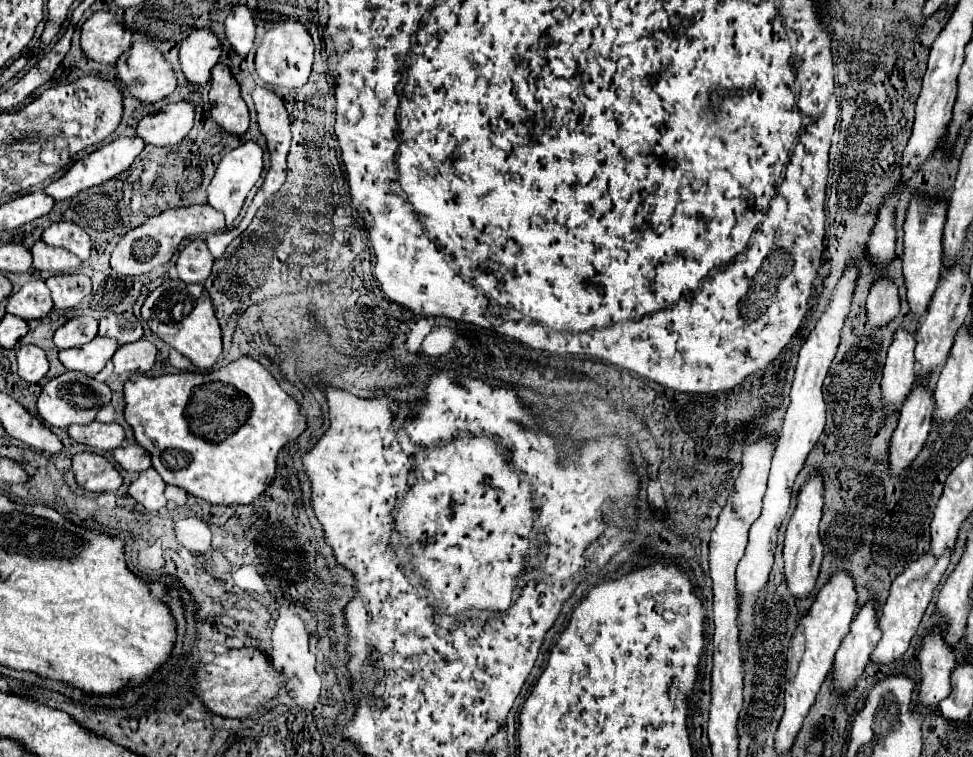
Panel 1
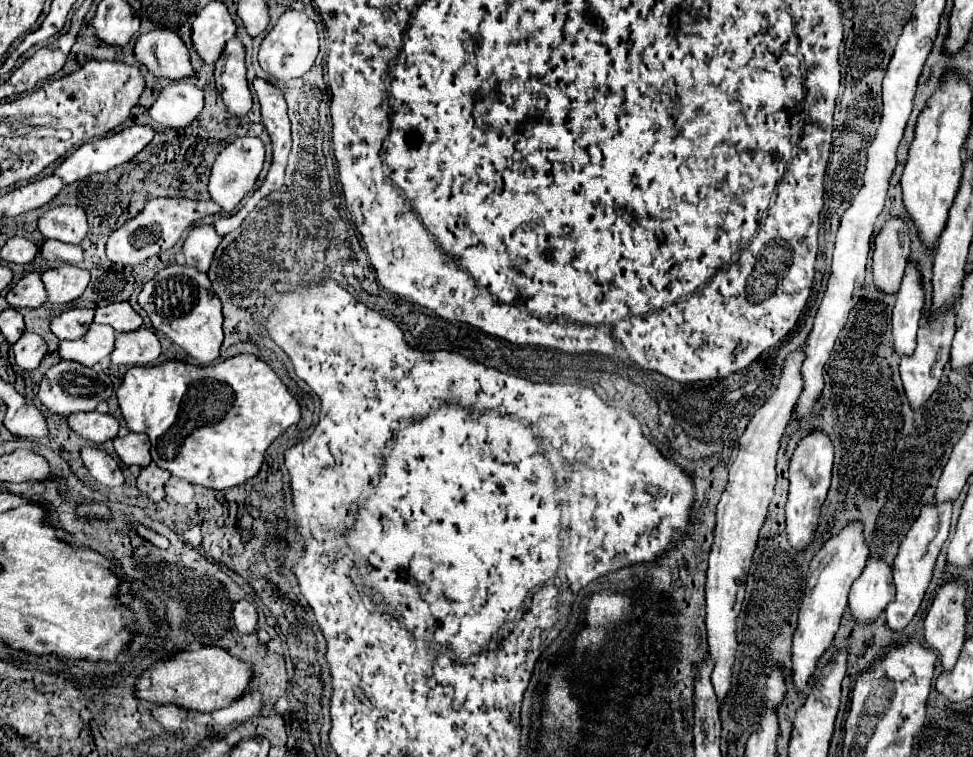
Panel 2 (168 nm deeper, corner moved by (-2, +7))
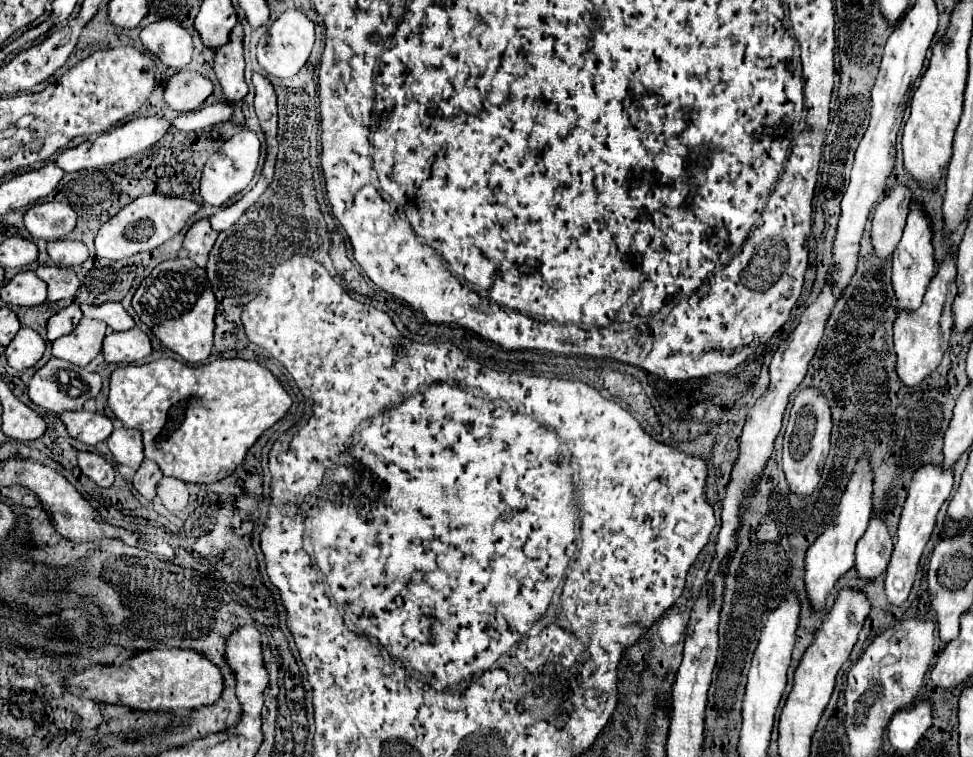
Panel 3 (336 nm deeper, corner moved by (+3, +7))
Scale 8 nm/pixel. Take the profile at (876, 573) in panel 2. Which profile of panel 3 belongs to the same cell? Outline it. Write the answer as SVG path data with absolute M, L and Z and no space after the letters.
M878 517L870 519L868 531L856 545L856 573L860 579L872 581L886 573L892 555L892 537Z

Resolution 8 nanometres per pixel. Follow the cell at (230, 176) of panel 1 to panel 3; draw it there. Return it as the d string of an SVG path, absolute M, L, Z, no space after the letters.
M240 131L234 137L230 137L220 147L220 151L216 151L204 165L202 179L200 179L200 195L202 195L204 203L214 205L214 207L222 207L236 193L244 191L250 185L252 177L254 177L258 157L260 157L260 141L258 141L254 131Z

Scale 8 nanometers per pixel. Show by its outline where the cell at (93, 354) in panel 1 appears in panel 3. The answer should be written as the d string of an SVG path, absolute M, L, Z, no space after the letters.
M82 317L70 335L64 335L52 343L52 355L66 359L78 367L86 367L102 351L106 329L108 327L102 321Z

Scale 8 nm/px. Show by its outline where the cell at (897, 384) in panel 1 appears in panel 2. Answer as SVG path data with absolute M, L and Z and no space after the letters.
M909 261L905 267L905 277L901 279L901 289L897 291L897 303L893 307L893 339L895 351L903 357L915 351L915 335L919 319L923 315L925 291L921 283L921 273L915 261Z

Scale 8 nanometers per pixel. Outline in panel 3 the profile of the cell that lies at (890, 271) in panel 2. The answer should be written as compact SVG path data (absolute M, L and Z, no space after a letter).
M894 185L886 199L878 203L872 219L872 245L880 261L888 261L902 237L910 211L910 191L904 185Z

